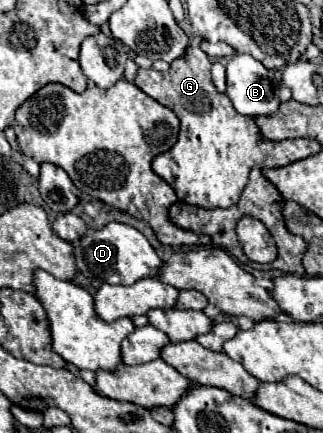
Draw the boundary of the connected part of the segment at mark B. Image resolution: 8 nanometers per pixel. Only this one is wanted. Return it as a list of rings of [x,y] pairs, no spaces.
[[[234,55],[226,65],[226,85],[228,85],[228,97],[234,105],[234,109],[240,115],[248,117],[260,117],[260,115],[274,115],[280,107],[278,99],[278,87],[274,73],[266,69],[260,61],[256,61],[250,55]]]

